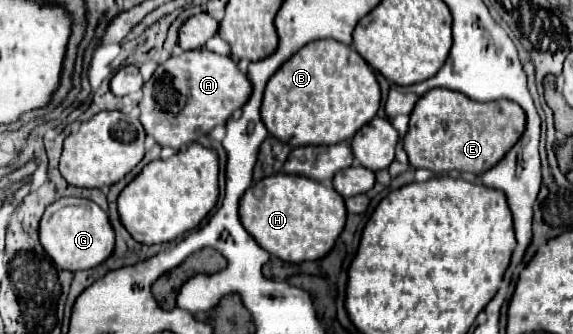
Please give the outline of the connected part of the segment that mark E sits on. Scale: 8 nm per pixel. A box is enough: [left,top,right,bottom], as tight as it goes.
[402,88,526,172]

